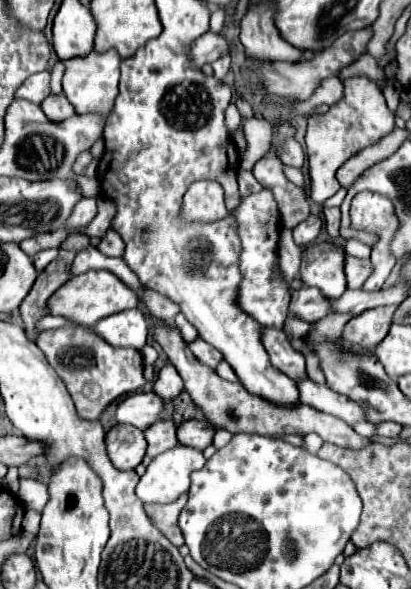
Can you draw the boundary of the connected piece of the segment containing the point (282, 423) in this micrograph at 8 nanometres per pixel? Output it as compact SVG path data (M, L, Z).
M152 318L150 326L154 328L152 332L152 340L158 342L164 352L168 354L170 362L176 366L178 374L184 380L184 388L188 390L188 394L192 396L192 402L204 412L204 416L218 428L226 428L228 432L236 434L236 432L254 432L254 434L264 434L264 436L282 436L282 434L308 434L308 432L316 432L324 438L324 442L332 442L336 446L344 446L348 450L360 450L366 448L370 444L368 438L356 434L348 424L344 424L344 420L336 418L336 416L328 416L324 412L318 412L306 404L300 404L296 408L280 408L274 406L266 400L262 400L260 396L252 396L240 382L228 382L222 380L212 368L200 364L192 352L188 350L188 344L184 342L180 330L170 328L164 320L160 318Z

